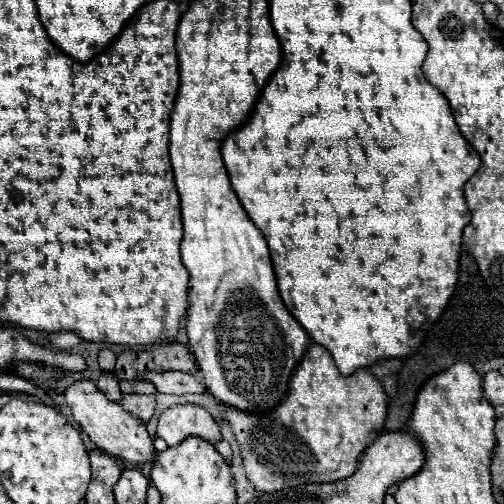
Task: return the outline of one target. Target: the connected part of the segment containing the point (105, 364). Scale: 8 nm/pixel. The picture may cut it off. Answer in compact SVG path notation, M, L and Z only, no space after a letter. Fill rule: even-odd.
M108 348L100 350L100 354L98 354L98 364L100 364L100 370L108 370L108 372L112 372L114 362L116 362L116 354L114 354L112 350L108 350Z

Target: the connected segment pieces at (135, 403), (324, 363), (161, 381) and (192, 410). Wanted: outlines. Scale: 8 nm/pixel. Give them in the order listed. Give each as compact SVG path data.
M122 394L120 404L132 416L140 418L142 422L148 422L154 416L156 394Z
M310 344L304 358L298 362L296 370L290 376L286 396L274 410L270 410L268 414L254 414L230 408L220 402L218 408L222 410L224 420L230 424L236 436L244 472L250 484L254 486L254 490L268 494L298 486L300 482L336 482L348 478L356 470L356 462L362 450L372 444L372 440L376 440L376 436L380 434L386 418L386 394L382 390L382 384L366 368L358 368L354 374L344 376L334 366L334 360L326 352L326 348Z
M162 372L162 374L146 374L144 378L148 378L150 382L154 382L158 392L168 392L168 394L208 394L206 386L202 382L198 382L194 376L190 374L182 374L182 372Z
M196 404L170 406L158 418L158 436L162 440L166 440L168 446L180 444L190 434L202 436L210 444L214 444L222 438L218 424L210 416L210 412L206 412L204 408L200 408Z

